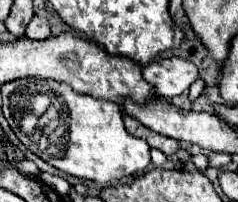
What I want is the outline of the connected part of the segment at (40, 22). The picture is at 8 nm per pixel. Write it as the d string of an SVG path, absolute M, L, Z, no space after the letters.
M34 17L28 23L28 29L26 29L28 39L48 39L48 35L50 35L50 25L44 17Z

